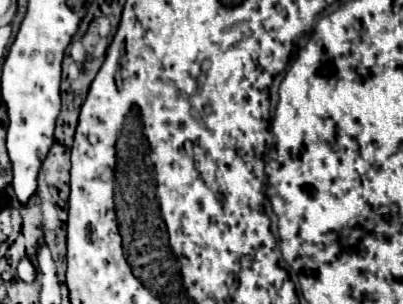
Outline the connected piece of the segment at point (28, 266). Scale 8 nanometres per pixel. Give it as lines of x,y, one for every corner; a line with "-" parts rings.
25,258
25,260
19,262
17,272
19,272
19,278
21,278
23,282
33,282
33,278
35,278
35,268
33,268
33,264
29,262
29,258

